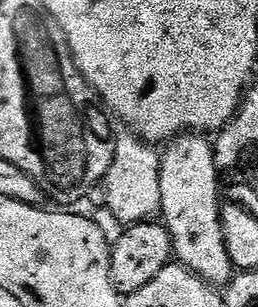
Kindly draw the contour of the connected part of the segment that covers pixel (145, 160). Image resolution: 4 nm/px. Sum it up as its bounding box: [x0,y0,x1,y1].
[104,135,162,226]

